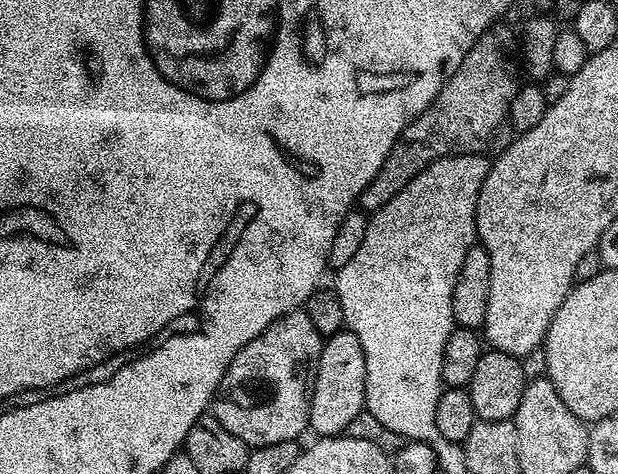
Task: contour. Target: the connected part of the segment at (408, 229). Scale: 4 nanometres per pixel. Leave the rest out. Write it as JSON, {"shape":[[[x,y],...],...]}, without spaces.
{"shape":[[[457,153],[450,157],[439,157],[425,171],[421,171],[385,207],[381,207],[376,213],[370,214],[365,240],[361,242],[361,248],[334,274],[335,282],[333,288],[335,294],[341,299],[341,311],[343,312],[344,326],[357,339],[361,339],[361,351],[365,351],[365,409],[373,415],[373,419],[378,419],[384,427],[389,427],[389,431],[397,431],[407,441],[420,441],[429,444],[431,437],[431,425],[435,422],[435,417],[431,414],[431,407],[437,407],[437,399],[444,391],[444,384],[441,375],[442,352],[445,351],[446,340],[452,329],[456,328],[453,319],[453,287],[457,283],[457,275],[461,271],[461,263],[465,263],[465,255],[477,244],[475,236],[475,216],[477,215],[477,199],[481,195],[481,183],[485,183],[485,175],[489,168],[489,161],[486,156],[477,153]]]}

